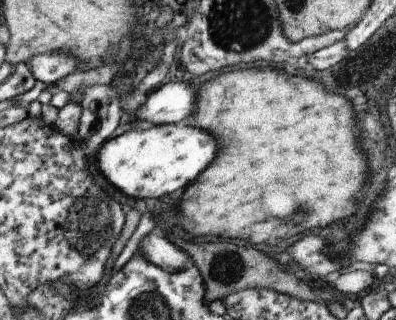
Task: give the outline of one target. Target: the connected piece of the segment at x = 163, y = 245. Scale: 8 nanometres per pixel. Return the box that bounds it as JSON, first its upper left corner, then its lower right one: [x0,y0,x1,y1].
[137,231,192,273]

